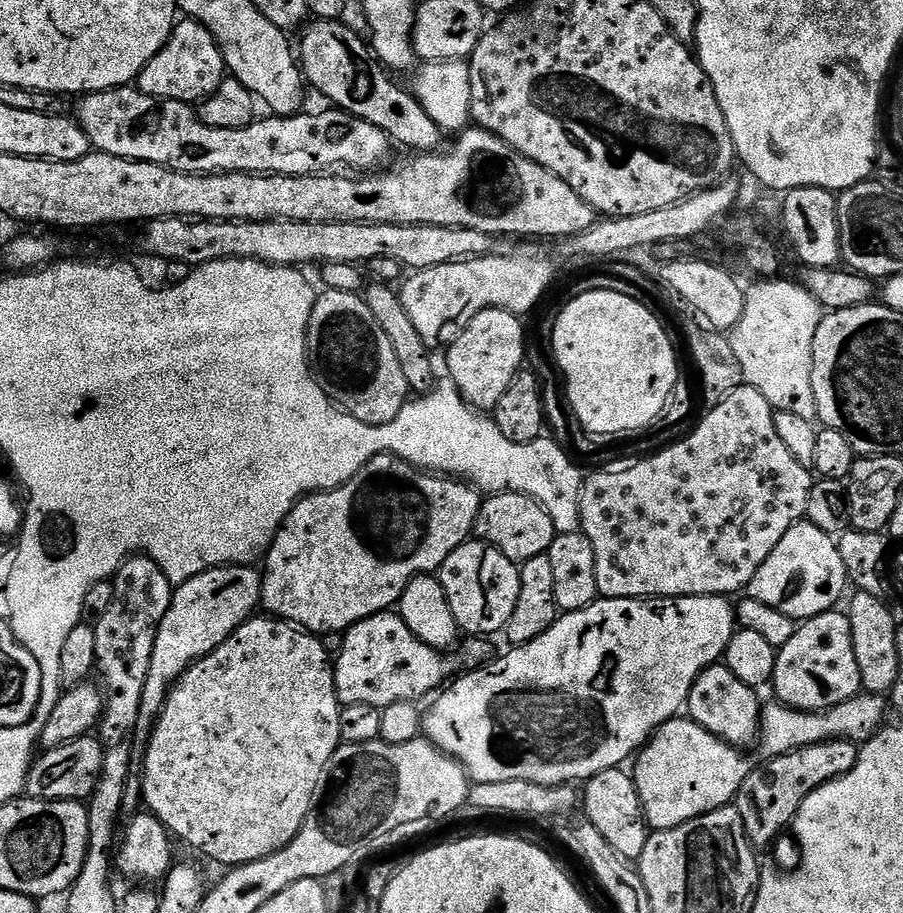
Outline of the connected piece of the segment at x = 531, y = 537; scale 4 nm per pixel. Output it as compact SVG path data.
M497 492L481 503L476 519L475 535L484 543L494 546L516 565L525 564L530 558L545 555L558 535L550 514L536 500L517 492Z

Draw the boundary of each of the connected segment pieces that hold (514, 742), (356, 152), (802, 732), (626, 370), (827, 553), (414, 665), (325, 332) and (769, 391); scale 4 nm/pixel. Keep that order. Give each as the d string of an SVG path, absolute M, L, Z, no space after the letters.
M654 596L642 600L597 598L593 604L582 610L563 613L541 636L528 644L513 647L512 653L505 660L493 659L483 670L468 670L463 673L465 676L461 680L453 679L431 701L432 709L423 713L422 732L441 752L462 765L477 784L522 779L555 788L557 785L571 785L574 780L583 782L602 770L627 765L627 760L629 759L629 763L639 753L657 728L661 728L668 720L677 719L685 711L694 682L704 669L723 661L726 646L737 630L736 609L733 601L726 596Z
M136 86L111 88L105 92L89 92L80 102L74 119L88 136L88 141L92 143L95 151L127 160L160 164L175 172L258 172L269 176L310 176L343 169L340 167L345 164L348 168L357 168L357 173L372 174L383 169L393 159L393 141L388 139L388 135L381 128L365 120L359 120L349 112L339 110L305 111L303 114L286 117L272 114L267 117L269 120L257 118L238 130L222 130L218 126L203 124L193 105L183 104L177 100L154 98L150 94L142 94Z
M861 694L852 700L847 700L841 704L835 704L832 708L826 708L823 712L804 712L801 708L790 708L786 704L779 702L765 703L760 714L760 727L758 729L758 740L760 736L760 748L765 752L765 757L771 758L781 756L787 752L794 751L795 748L805 748L818 742L826 742L832 739L844 739L853 742L863 742L876 735L882 727L880 720L880 700L876 694Z
M598 288L595 292L580 292L571 297L572 301L560 312L560 317L556 320L556 325L552 328L552 352L551 355L556 361L557 368L560 369L561 376L566 381L568 397L574 406L574 414L578 414L578 422L585 433L593 432L596 436L620 436L623 432L640 432L643 428L648 428L652 423L659 421L663 414L663 406L671 391L675 388L678 379L676 373L676 352L672 349L672 340L668 337L668 332L664 329L664 324L651 311L649 305L638 302L634 298L626 298L626 294L614 294L607 292L604 288Z
M801 522L790 526L790 530L782 534L782 542L778 542L770 558L762 562L746 592L751 599L772 606L791 620L803 622L823 612L833 611L839 605L836 603L844 587L849 587L849 584L837 541L811 522Z
M392 610L358 622L343 635L344 644L338 650L334 667L336 696L344 706L369 704L383 710L392 704L420 702L423 696L431 697L456 668L448 654L426 646Z
M331 290L321 291L317 295L308 323L308 366L312 369L318 386L322 386L333 404L358 418L358 422L366 422L370 426L392 424L401 419L404 406L409 403L410 389L406 374L402 374L402 366L398 363L398 354L394 354L390 338L386 338L374 314L370 314L370 306L366 306L363 295Z
M760 278L757 284L747 285L744 293L744 305L742 306L742 318L738 318L738 322L734 325L728 336L730 346L734 350L735 356L738 358L738 366L742 366L742 374L744 375L744 383L754 386L754 390L758 390L758 394L766 394L766 398L772 404L773 409L789 412L791 416L796 416L800 420L809 422L817 419L816 403L814 402L814 390L812 389L812 355L814 354L814 334L818 334L818 326L822 319L822 309L814 296L804 288L803 283L792 280L772 280L776 278Z

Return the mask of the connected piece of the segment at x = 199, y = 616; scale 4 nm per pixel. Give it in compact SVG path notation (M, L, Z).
M246 564L206 568L202 574L190 578L185 584L175 585L170 610L166 610L166 618L162 618L162 626L158 626L158 638L154 638L154 658L150 658L150 674L146 674L146 690L142 690L134 733L137 741L151 740L152 729L160 718L169 691L184 669L218 650L218 646L231 638L238 626L252 619L261 607L263 585L261 573Z

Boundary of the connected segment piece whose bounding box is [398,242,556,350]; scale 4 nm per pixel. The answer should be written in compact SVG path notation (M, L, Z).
M524 242L521 244L524 244L521 248L516 248L513 252L506 253L505 256L496 256L497 254L473 256L467 260L452 260L449 264L439 264L413 271L409 275L412 277L408 281L405 279L399 285L398 291L402 306L406 306L406 314L410 322L414 322L422 342L426 342L433 350L447 349L449 344L454 343L463 334L464 327L487 308L501 308L519 317L523 317L524 312L530 311L547 294L548 287L551 286L552 279L556 276L556 264L548 257L546 249L536 245L539 243Z

